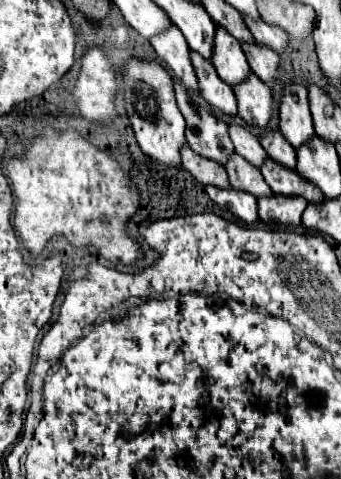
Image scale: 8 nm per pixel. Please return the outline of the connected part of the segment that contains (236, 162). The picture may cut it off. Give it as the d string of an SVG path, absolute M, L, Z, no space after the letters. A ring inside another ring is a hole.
M235 152L229 156L225 170L229 174L231 186L237 190L251 192L257 198L273 194L273 190L269 190L269 186L265 186L265 178L261 178L261 170L257 166L249 166L249 162L245 162L245 158L237 156Z

